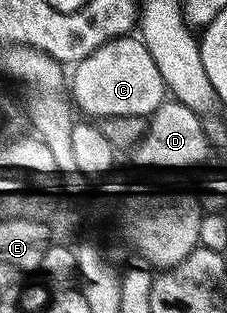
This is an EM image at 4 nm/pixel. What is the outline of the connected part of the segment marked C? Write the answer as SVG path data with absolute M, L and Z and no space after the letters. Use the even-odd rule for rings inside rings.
M139 36L116 37L107 41L81 61L70 73L70 96L75 108L89 113L89 118L147 117L151 118L166 100L166 86L158 65Z

